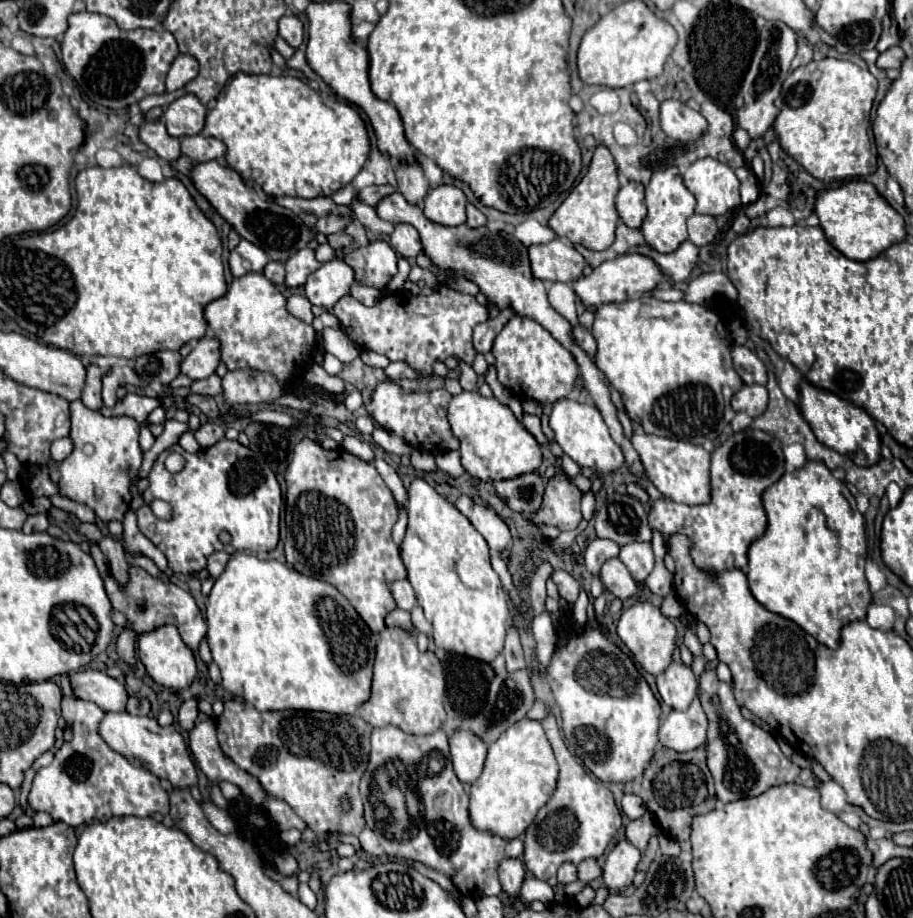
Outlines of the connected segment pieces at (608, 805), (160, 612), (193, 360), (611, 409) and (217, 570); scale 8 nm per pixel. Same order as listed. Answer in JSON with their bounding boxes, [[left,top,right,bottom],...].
[[525,713,621,879],[105,565,207,651],[181,335,221,379],[375,193,645,477],[207,551,231,579]]

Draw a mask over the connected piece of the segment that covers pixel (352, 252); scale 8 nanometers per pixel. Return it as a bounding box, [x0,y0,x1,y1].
[345,241,397,289]

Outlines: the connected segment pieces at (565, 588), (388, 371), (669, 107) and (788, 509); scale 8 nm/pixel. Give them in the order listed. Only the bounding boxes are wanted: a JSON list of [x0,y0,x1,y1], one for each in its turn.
[[551,569,581,603],[383,361,423,381],[661,99,707,141],[749,461,873,649]]

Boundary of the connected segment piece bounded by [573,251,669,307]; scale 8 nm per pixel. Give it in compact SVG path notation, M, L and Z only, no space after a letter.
M625 253L621 257L615 257L613 261L605 261L599 267L593 269L591 275L579 277L577 281L573 281L573 289L577 293L577 297L581 299L581 303L585 307L599 307L603 303L621 303L627 301L633 293L643 293L643 291L651 291L661 279L669 281L661 269L653 263L653 259L641 255L641 253Z

